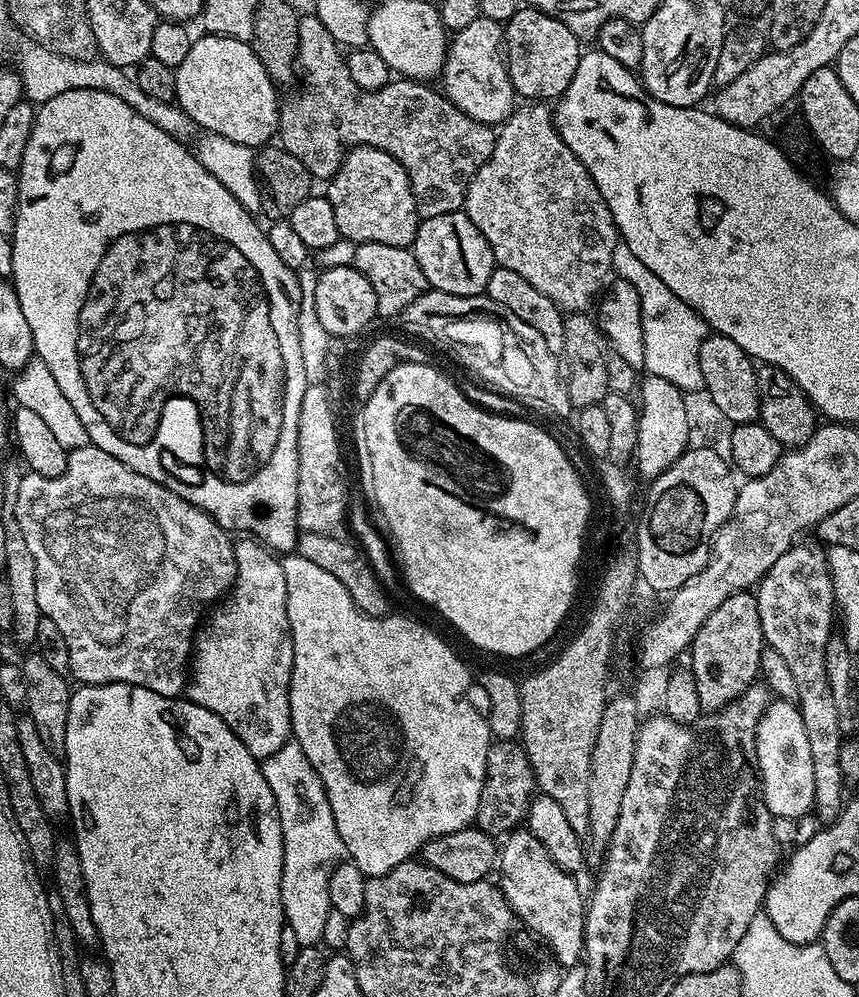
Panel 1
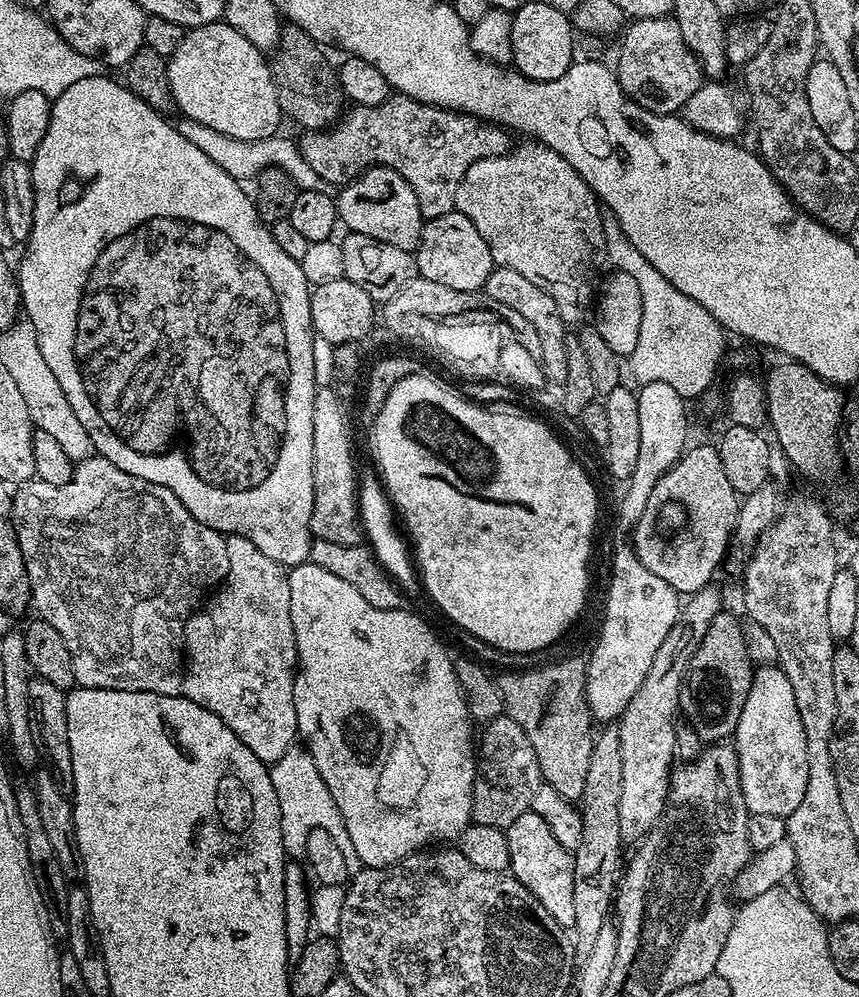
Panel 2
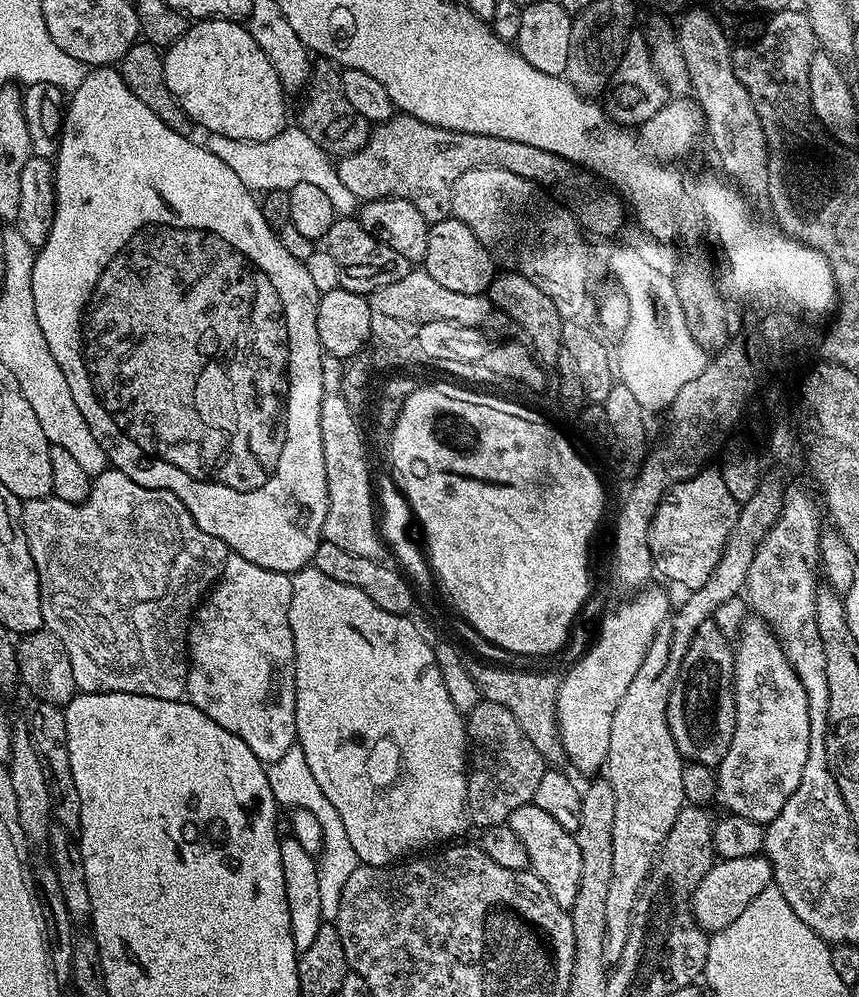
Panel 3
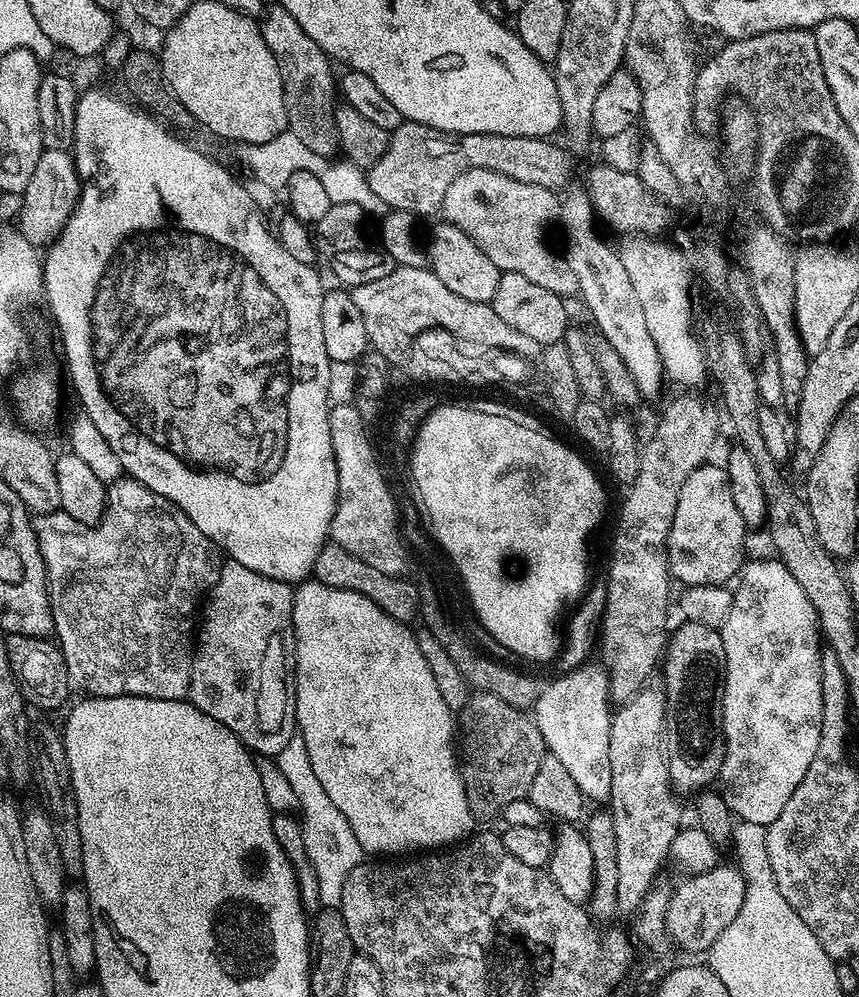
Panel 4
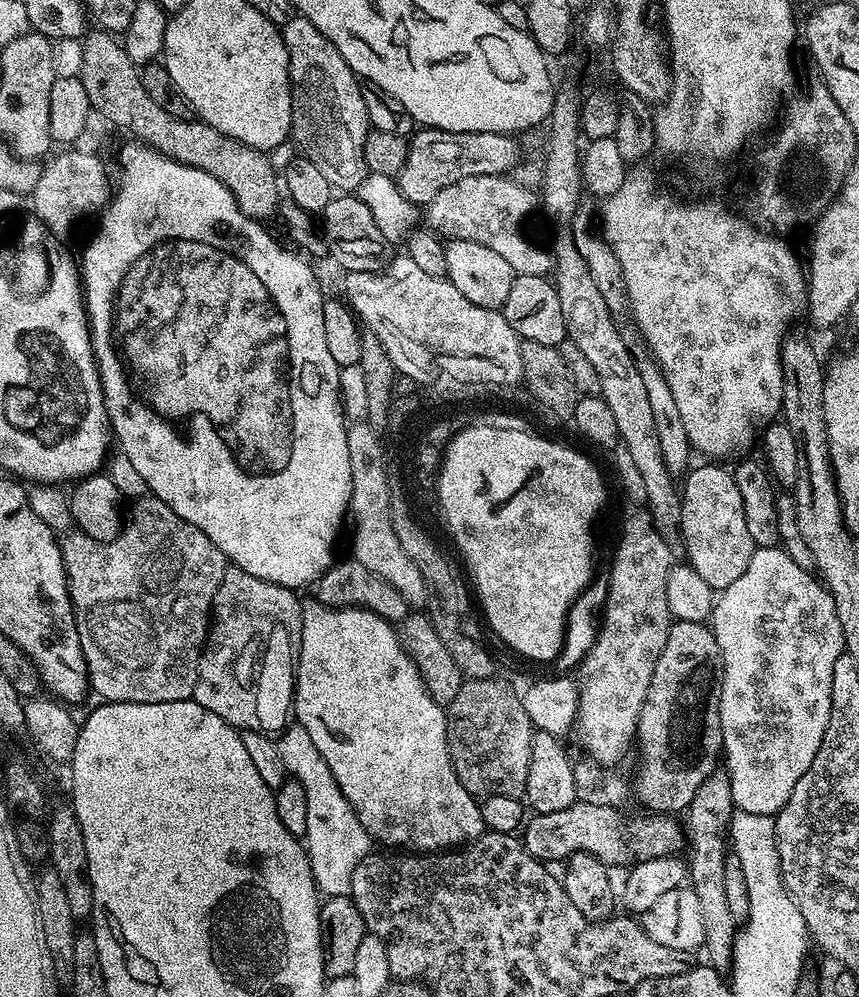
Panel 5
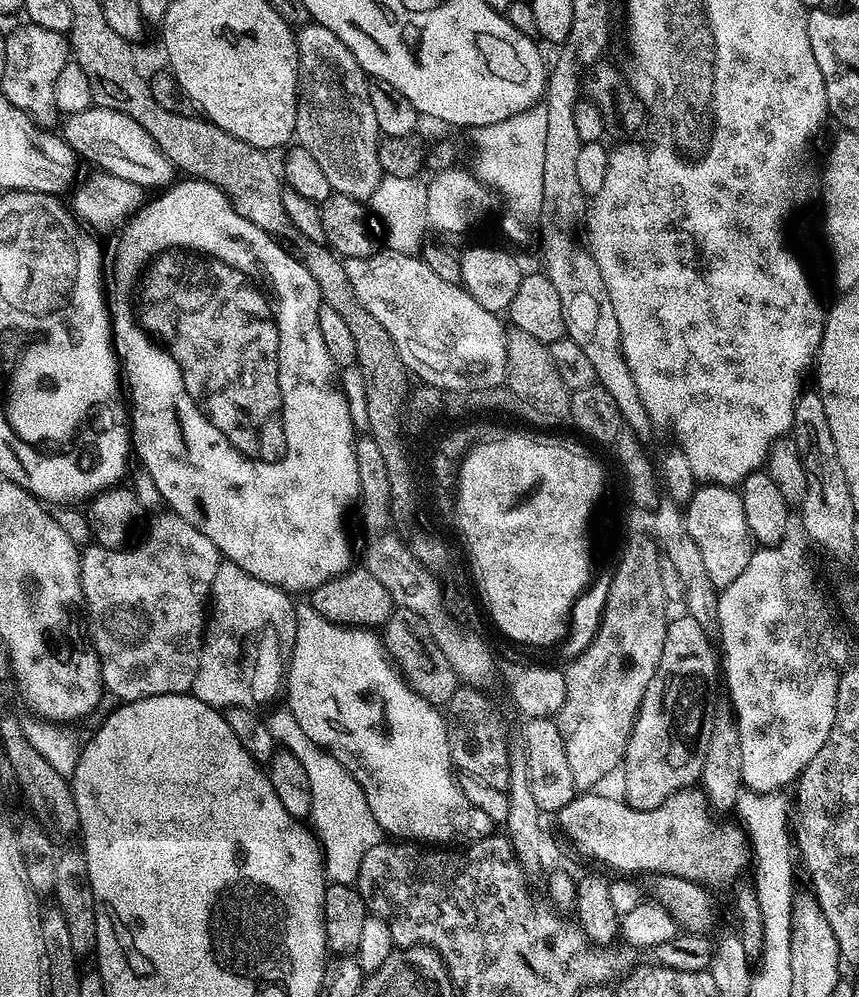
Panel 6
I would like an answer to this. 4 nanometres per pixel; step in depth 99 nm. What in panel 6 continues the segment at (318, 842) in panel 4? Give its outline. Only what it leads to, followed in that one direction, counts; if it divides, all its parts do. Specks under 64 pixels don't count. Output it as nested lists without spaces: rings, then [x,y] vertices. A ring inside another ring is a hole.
[[[280,706],[277,712],[267,713],[266,719],[270,734],[276,739],[277,745],[290,750],[290,754],[295,754],[310,778],[310,822],[324,849],[327,879],[333,884],[355,885],[362,858],[366,858],[366,850],[370,850],[382,840],[379,822],[368,805],[366,794],[360,788],[359,782],[346,770],[346,766],[342,766],[342,762],[338,762],[324,748],[310,742],[310,738],[306,738],[306,733],[302,726],[298,726],[289,708]]]

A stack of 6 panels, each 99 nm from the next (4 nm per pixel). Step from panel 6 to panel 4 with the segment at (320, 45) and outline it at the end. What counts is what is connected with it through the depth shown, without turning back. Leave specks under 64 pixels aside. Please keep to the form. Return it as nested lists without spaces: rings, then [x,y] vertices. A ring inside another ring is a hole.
[[[279,2],[267,5],[260,33],[262,38],[266,38],[266,46],[270,46],[270,54],[274,54],[282,74],[288,115],[287,131],[298,134],[298,138],[302,138],[302,142],[310,146],[314,154],[335,157],[338,152],[334,119],[338,107],[338,80],[335,75],[332,77],[333,61],[324,53],[322,46],[318,46],[318,42],[314,42],[314,38],[310,38],[310,34],[306,34],[306,30],[302,30],[302,26],[298,26],[290,14],[286,14]]]

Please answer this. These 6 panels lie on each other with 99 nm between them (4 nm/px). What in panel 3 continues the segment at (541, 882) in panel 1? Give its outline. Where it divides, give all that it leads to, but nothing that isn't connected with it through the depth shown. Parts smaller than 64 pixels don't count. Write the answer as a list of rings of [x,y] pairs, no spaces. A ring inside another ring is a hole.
[[[534,803],[519,806],[510,814],[507,824],[514,834],[518,834],[526,850],[530,871],[546,882],[546,890],[554,894],[554,902],[558,902],[558,906],[570,910],[574,906],[574,898],[578,898],[578,882],[582,878],[582,854],[578,851],[575,835],[562,830],[562,825],[551,814],[546,814],[546,810]]]

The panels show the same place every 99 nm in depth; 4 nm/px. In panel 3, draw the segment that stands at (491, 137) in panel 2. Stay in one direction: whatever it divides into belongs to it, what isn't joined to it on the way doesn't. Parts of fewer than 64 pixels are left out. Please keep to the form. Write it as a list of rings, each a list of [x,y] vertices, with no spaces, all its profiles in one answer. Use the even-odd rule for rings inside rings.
[[[397,114],[375,125],[362,150],[349,156],[341,156],[338,160],[342,183],[350,190],[350,194],[356,196],[357,201],[367,202],[385,196],[408,200],[418,210],[418,214],[422,214],[422,218],[428,220],[429,225],[449,219],[446,193],[451,189],[453,182],[462,178],[462,174],[466,174],[466,170],[471,168],[510,170],[510,174],[518,174],[518,178],[529,179],[551,193],[560,204],[567,206],[585,233],[612,236],[624,224],[626,205],[620,199],[620,193],[605,184],[599,176],[577,168],[566,158],[558,158],[558,154],[550,154],[550,150],[538,150],[538,146],[530,146],[526,142],[510,142],[510,138],[490,138],[490,134],[466,134],[458,130],[446,130],[442,126],[422,122],[413,116]]]

